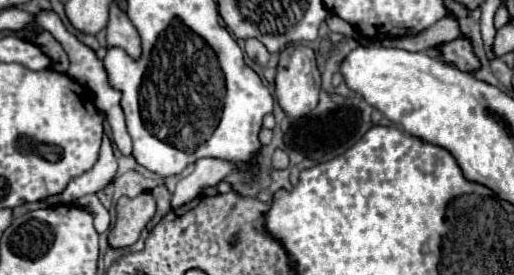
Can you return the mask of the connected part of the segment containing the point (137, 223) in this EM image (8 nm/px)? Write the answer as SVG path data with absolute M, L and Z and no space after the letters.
M140 192L136 198L118 200L118 220L108 234L110 248L128 248L138 238L144 226L154 216L156 202L150 192Z

